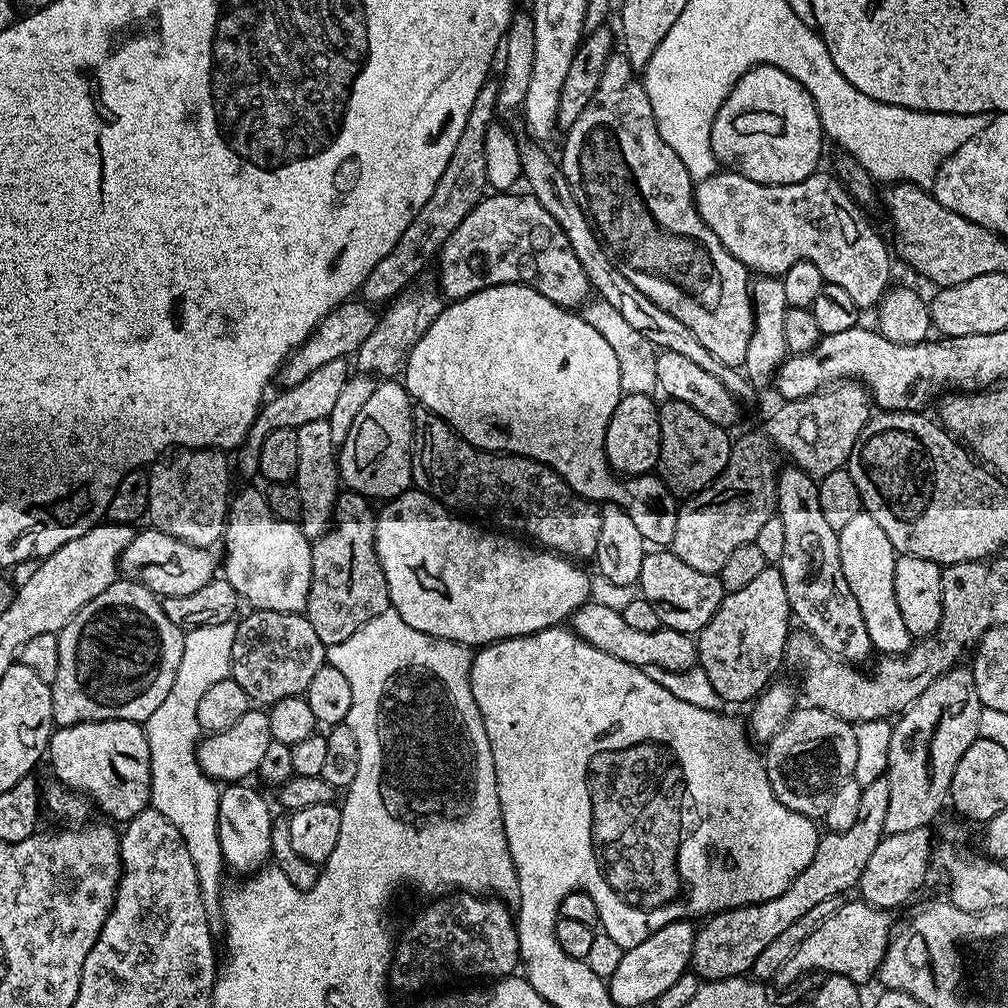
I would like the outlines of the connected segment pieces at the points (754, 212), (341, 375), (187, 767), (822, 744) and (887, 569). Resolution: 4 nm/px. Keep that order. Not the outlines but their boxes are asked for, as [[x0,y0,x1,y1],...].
[[694,170,893,310],[238,360,350,477],[143,623,235,938],[762,706,858,818],[837,510,914,656]]

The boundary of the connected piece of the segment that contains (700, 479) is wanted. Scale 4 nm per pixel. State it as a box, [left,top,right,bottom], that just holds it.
[659,399,732,497]

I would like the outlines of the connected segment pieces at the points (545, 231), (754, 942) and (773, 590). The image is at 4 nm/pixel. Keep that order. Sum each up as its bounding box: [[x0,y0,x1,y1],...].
[[438,194,590,310],[691,778,890,982],[696,566,790,702]]

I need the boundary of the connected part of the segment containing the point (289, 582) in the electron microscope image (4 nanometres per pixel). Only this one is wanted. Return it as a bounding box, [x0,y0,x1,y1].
[222,488,312,613]

